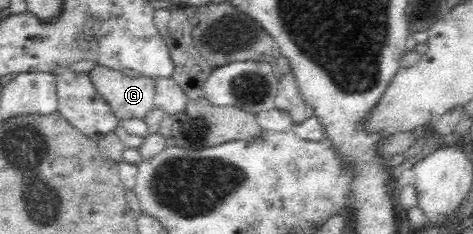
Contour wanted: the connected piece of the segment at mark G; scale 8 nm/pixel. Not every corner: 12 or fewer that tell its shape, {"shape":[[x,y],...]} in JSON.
{"shape":[[100,65],[94,86],[121,120],[155,109],[156,78]]}

